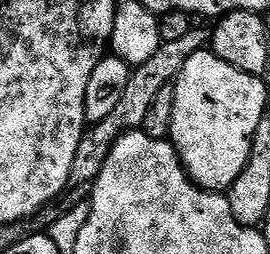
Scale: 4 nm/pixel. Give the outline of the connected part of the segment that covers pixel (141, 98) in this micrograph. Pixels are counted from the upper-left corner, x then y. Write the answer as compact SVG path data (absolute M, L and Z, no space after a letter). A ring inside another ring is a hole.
M194 27L191 31L187 31L187 35L182 35L179 39L162 41L159 51L155 51L155 55L151 55L151 59L147 59L147 63L136 66L130 72L127 88L123 90L119 104L111 110L111 115L107 115L107 119L99 119L99 123L89 125L79 139L79 147L75 150L75 163L71 163L71 175L67 175L67 183L63 187L60 197L54 204L40 209L36 215L35 224L37 224L38 230L48 230L49 226L55 223L57 217L71 211L71 207L88 201L93 193L95 183L99 179L99 171L103 171L103 163L107 163L107 155L111 155L113 144L123 134L140 130L144 126L147 111L151 111L151 103L155 103L155 95L159 95L159 91L163 91L165 85L176 82L187 59L191 59L191 55L206 48L210 41L211 33L208 28Z

